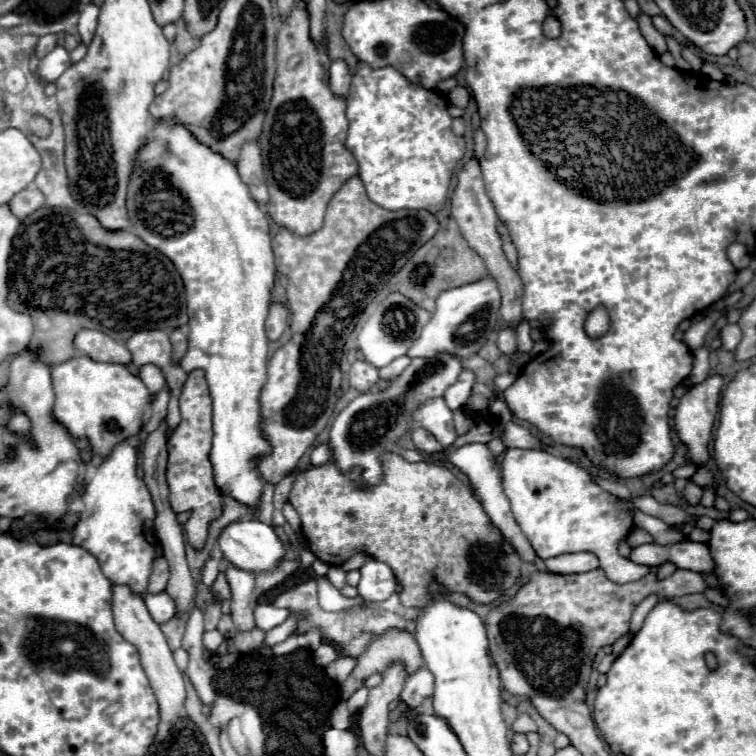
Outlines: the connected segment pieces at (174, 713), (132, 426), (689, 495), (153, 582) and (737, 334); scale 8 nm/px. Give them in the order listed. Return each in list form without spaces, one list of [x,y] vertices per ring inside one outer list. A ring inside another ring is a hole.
[[[126,584],[112,586],[112,612],[114,612],[116,630],[130,644],[136,646],[136,650],[140,654],[140,664],[142,664],[142,668],[150,680],[150,686],[156,694],[156,700],[160,704],[160,724],[158,724],[158,734],[154,738],[154,746],[152,746],[152,750],[156,750],[156,742],[160,742],[160,738],[164,738],[164,734],[168,734],[168,730],[172,728],[172,722],[176,722],[176,718],[180,718],[184,714],[184,698],[186,698],[184,678],[172,658],[172,650],[168,648],[168,642],[166,642],[160,626],[152,620],[142,594],[132,592],[132,588]]]
[[[74,356],[68,362],[54,364],[52,366],[52,384],[54,384],[54,416],[60,424],[66,426],[66,430],[74,438],[86,436],[98,454],[108,454],[116,442],[122,442],[124,438],[132,438],[142,428],[142,416],[152,402],[152,396],[148,394],[148,388],[142,384],[140,378],[132,376],[126,366],[112,364],[112,362],[96,362],[90,356]]]
[[[688,482],[686,488],[684,488],[684,498],[686,498],[690,504],[698,504],[700,498],[702,498],[702,494],[704,494],[704,488],[698,486],[698,484],[694,484],[694,482]]]
[[[160,556],[160,558],[154,560],[154,568],[152,568],[152,574],[150,574],[150,580],[148,580],[146,594],[164,592],[166,584],[168,584],[168,564],[166,564],[164,556]]]
[[[726,324],[722,330],[720,330],[720,338],[722,338],[722,348],[726,350],[736,350],[736,346],[740,344],[742,340],[742,330],[738,324]]]

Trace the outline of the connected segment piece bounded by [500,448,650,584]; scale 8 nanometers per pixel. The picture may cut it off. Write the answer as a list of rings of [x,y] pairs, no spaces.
[[[508,448],[500,462],[502,470],[502,488],[512,504],[512,514],[522,530],[522,534],[532,544],[534,552],[540,558],[552,558],[564,552],[592,552],[600,558],[600,568],[606,570],[608,578],[616,584],[626,584],[640,580],[644,574],[648,574],[648,566],[634,564],[628,558],[622,558],[618,554],[618,540],[626,538],[633,529],[633,515],[618,506],[616,496],[610,492],[604,492],[600,486],[596,486],[590,480],[590,474],[562,458],[556,458],[542,450],[520,450],[520,448]]]

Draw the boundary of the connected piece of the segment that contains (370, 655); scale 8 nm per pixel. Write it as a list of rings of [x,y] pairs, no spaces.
[[[390,628],[384,634],[376,636],[368,644],[368,648],[356,658],[356,666],[352,674],[342,684],[342,698],[348,698],[352,692],[362,688],[364,680],[370,674],[384,672],[396,660],[404,662],[410,674],[422,666],[422,654],[414,636],[406,630]]]

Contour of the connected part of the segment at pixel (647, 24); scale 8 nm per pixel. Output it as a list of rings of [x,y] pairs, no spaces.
[[[640,14],[638,16],[638,24],[640,24],[640,32],[642,32],[642,36],[646,38],[646,42],[658,52],[658,54],[662,54],[662,52],[666,52],[668,50],[668,46],[666,46],[666,40],[664,40],[664,36],[654,28],[654,24],[652,24],[652,16],[650,14]]]

